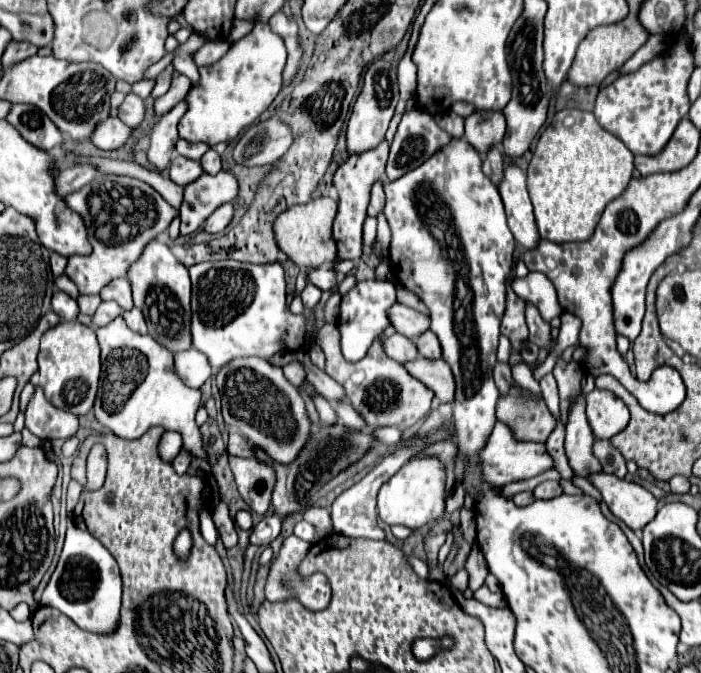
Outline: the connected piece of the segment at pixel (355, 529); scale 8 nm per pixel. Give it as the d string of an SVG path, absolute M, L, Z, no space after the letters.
M415 440L411 442L407 448L395 452L393 456L387 456L381 464L377 464L363 480L359 480L357 484L353 484L349 490L345 490L343 494L339 494L331 506L331 518L333 518L333 526L335 530L339 530L341 534L347 534L347 536L355 536L355 538L371 538L371 540L385 540L385 532L377 526L377 510L375 510L375 504L377 504L377 492L379 488L411 458L415 456L427 442L423 440Z

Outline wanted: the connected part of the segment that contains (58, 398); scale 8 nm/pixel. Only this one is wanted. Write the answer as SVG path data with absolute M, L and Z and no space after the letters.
M63 320L51 330L47 330L41 338L39 352L39 382L45 390L45 398L75 416L87 414L93 410L97 386L101 376L101 360L99 360L99 344L95 338L95 330L91 326L83 326L77 320Z

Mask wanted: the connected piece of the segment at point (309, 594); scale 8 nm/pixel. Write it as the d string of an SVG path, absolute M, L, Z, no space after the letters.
M295 535L285 539L277 557L273 558L273 562L271 562L269 576L267 576L267 582L265 582L265 598L269 602L277 602L277 600L285 600L285 598L295 598L309 610L323 610L329 604L329 600L331 600L331 586L329 586L325 574L311 574L307 578L299 576L297 568L299 568L301 560L307 556L309 550L310 544L297 538Z

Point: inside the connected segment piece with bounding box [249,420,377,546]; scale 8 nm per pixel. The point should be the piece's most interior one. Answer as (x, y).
(322, 457)

